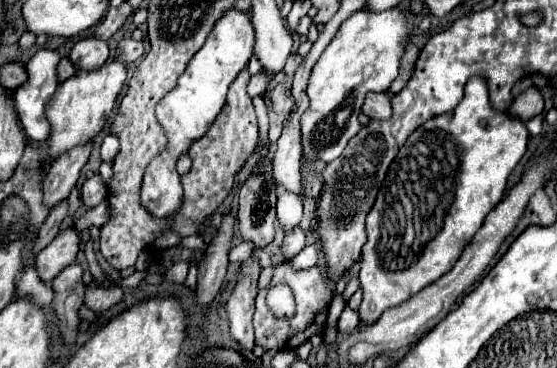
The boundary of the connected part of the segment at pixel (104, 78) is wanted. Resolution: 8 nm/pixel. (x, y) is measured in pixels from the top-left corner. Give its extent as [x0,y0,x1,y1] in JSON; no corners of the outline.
[47,59,129,159]

